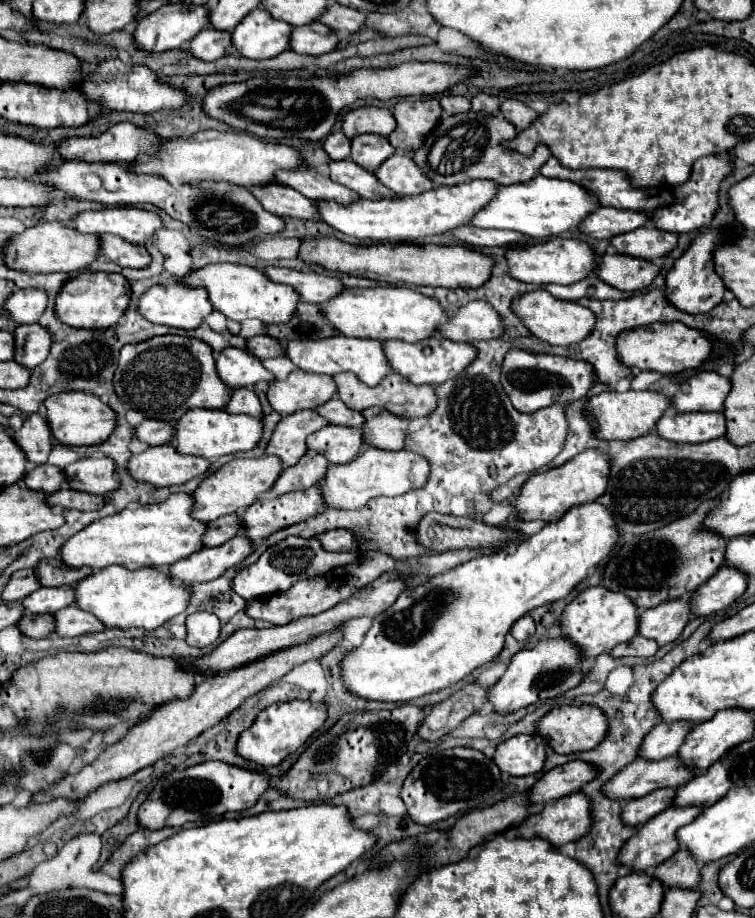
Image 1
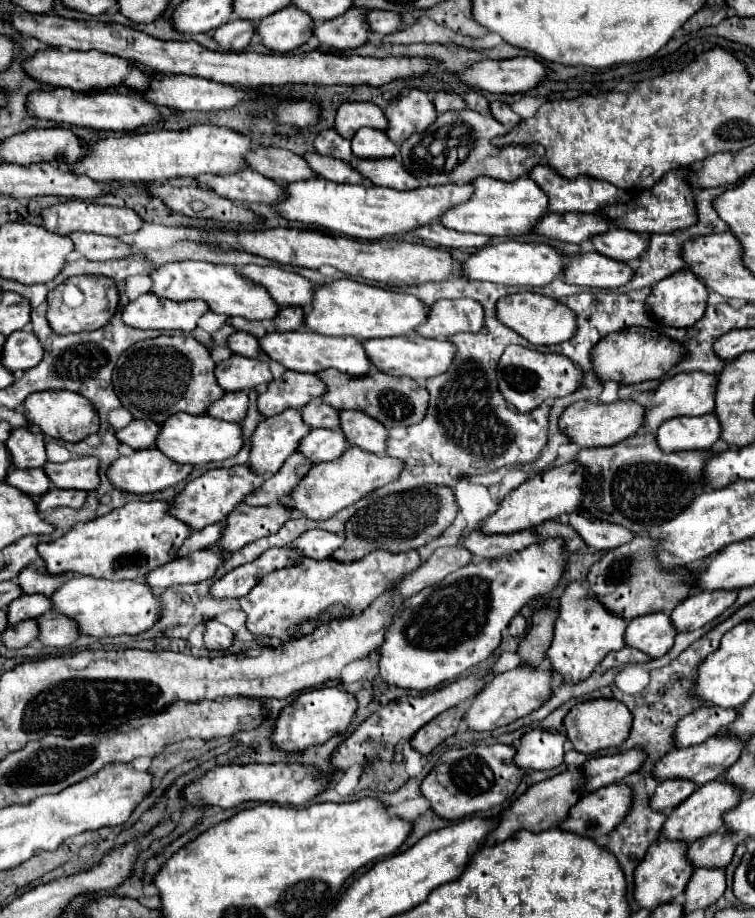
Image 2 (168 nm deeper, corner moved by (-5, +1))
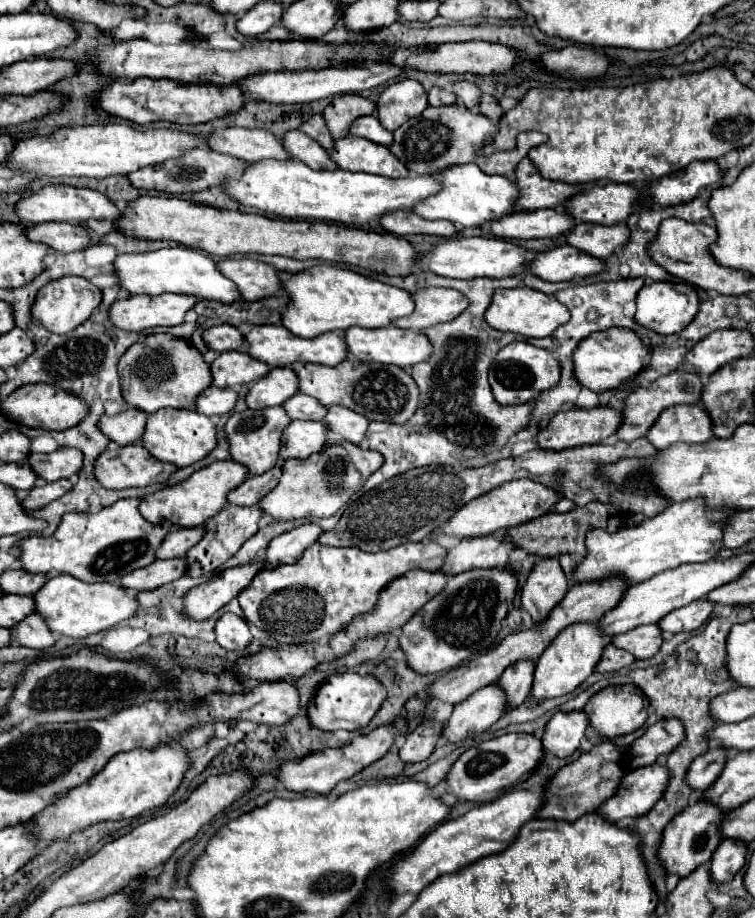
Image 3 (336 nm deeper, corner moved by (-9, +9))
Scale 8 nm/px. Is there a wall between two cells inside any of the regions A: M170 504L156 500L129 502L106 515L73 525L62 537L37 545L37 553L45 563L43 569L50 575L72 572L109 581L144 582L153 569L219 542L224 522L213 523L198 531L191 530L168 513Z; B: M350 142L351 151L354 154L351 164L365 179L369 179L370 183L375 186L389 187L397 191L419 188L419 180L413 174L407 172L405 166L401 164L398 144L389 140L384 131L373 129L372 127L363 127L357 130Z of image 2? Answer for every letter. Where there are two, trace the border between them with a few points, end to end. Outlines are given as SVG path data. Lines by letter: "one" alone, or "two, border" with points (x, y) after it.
A: two, border (192, 530), (176, 551), (175, 554), (178, 557)
B: two, border (354, 156), (366, 158), (378, 158), (380, 156), (398, 157)

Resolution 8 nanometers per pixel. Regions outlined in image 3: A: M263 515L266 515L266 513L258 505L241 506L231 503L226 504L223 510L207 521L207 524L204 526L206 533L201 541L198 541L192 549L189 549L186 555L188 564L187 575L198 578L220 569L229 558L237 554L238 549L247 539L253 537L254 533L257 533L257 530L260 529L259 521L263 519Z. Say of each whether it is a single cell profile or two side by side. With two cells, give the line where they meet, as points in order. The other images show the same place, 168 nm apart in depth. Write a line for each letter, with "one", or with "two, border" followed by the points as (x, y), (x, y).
A: one

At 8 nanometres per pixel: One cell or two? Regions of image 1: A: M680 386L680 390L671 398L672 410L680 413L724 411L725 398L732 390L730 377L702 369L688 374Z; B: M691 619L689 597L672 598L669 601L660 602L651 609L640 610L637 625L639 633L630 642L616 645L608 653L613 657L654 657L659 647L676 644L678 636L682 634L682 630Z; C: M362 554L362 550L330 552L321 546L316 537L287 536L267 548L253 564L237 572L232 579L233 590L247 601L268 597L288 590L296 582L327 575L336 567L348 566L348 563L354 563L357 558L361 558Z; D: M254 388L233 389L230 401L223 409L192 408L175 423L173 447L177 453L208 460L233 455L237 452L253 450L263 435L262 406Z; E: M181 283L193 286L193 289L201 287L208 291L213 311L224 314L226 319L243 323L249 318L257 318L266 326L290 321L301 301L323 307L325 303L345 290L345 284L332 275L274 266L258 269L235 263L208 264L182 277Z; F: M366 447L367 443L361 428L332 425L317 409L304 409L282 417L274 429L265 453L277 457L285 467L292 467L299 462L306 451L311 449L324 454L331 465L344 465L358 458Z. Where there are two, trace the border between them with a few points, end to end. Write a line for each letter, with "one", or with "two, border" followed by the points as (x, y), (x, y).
A: one
B: two, border (638, 633), (651, 638), (659, 646)
C: one
D: two, border (222, 409), (230, 413), (247, 413), (261, 419)
E: two, border (263, 269), (273, 281), (288, 284), (301, 300)
F: two, border (329, 424), (314, 431), (305, 440), (309, 448)

